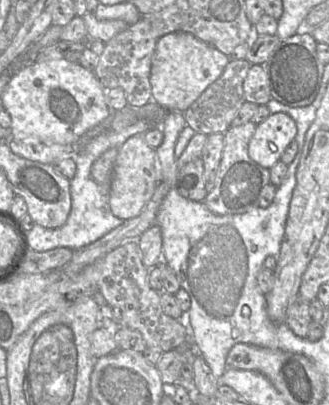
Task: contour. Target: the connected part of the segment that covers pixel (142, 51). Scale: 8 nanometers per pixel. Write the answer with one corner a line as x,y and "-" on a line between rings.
141,16
135,24
128,26
106,42
94,70
103,88
105,90
116,87
122,88
130,106
140,107
150,102
152,100
149,81
151,62
159,38
149,20

